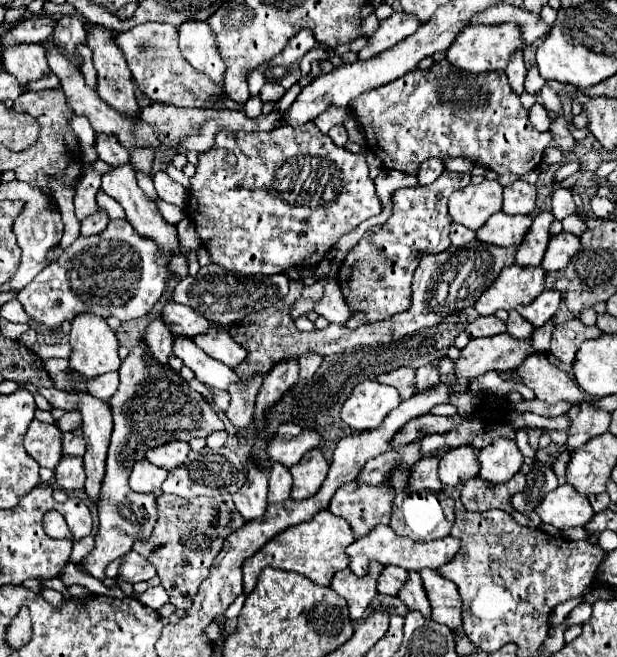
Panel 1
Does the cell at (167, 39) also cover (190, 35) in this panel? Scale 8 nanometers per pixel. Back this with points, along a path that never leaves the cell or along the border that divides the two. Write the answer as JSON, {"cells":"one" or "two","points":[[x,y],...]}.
{"cells":"two","points":[[179,29],[178,46],[185,61],[193,69],[205,74],[210,79],[210,82],[222,86]]}

